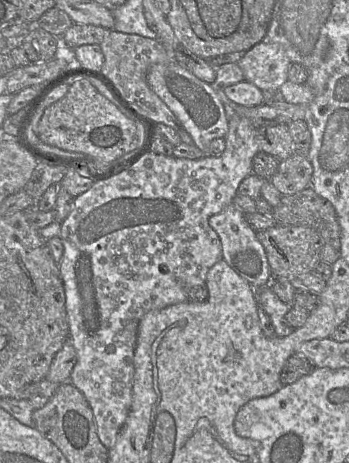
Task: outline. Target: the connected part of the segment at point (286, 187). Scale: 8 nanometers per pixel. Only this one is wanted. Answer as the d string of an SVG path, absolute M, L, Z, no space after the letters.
M293 154L279 162L270 182L282 195L291 195L310 186L313 167L305 155Z

